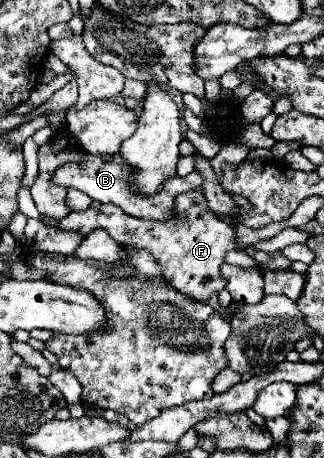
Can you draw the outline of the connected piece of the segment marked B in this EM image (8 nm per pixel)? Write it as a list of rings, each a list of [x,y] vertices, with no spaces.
[[[83,152],[81,164],[67,162],[61,168],[57,168],[55,174],[51,176],[51,182],[57,184],[57,186],[77,188],[77,190],[85,192],[87,196],[91,196],[95,202],[115,204],[123,212],[127,212],[131,216],[137,216],[137,218],[147,218],[147,220],[167,220],[167,218],[171,218],[171,214],[173,214],[173,210],[171,210],[173,208],[173,198],[177,194],[181,194],[181,192],[195,190],[195,188],[203,186],[203,178],[201,178],[201,174],[197,170],[191,172],[189,176],[185,176],[185,178],[181,178],[181,176],[167,178],[161,184],[161,190],[155,192],[153,196],[143,196],[139,192],[133,192],[133,188],[131,188],[133,180],[135,180],[135,170],[129,164],[125,164],[121,154],[111,156],[111,160],[103,160],[103,156],[89,154],[89,152]]]

